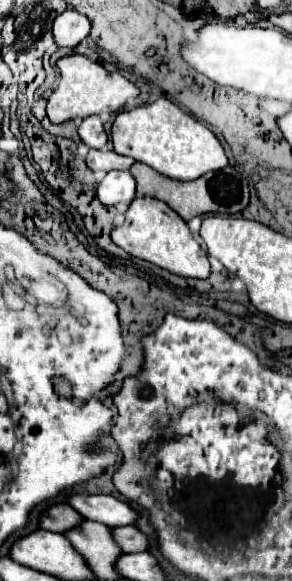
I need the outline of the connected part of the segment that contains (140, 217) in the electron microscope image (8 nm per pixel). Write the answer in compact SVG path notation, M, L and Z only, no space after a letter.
M137 196L129 210L125 212L125 222L117 228L113 228L111 234L113 242L121 246L131 256L149 260L173 274L185 276L185 278L207 278L209 276L209 260L207 252L201 248L201 244L193 238L187 224L175 210L171 210L165 202L149 196Z

